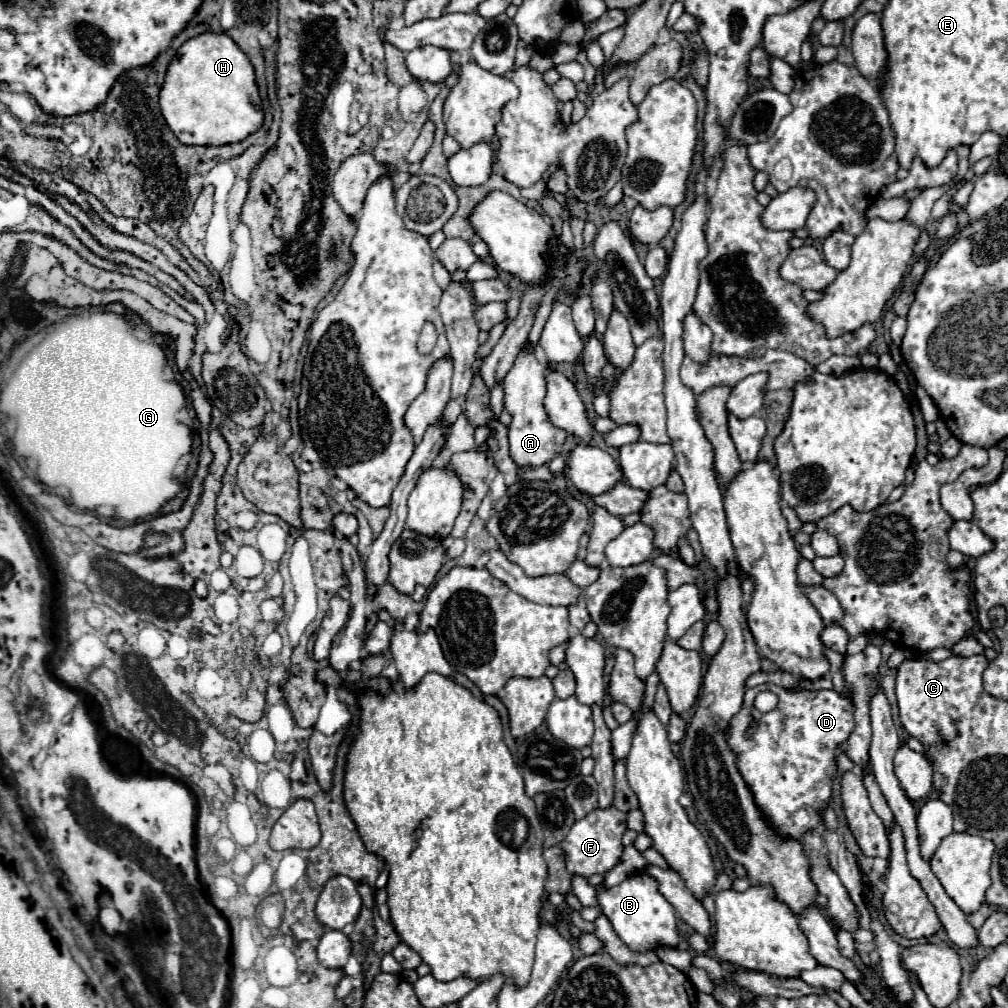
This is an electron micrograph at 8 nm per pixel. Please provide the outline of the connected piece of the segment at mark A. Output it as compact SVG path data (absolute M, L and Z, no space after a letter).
M526 341L524 347L520 349L512 369L502 379L504 409L512 415L512 423L508 425L510 457L514 459L516 465L532 467L532 469L542 467L552 457L564 453L564 441L566 441L566 435L568 435L568 433L562 433L562 429L554 429L554 425L550 425L550 419L544 411L544 403L542 403L540 393L528 395L528 387L540 387L540 375L536 375L538 371L534 367L544 367L544 363L538 361L534 351L530 349L530 343Z

